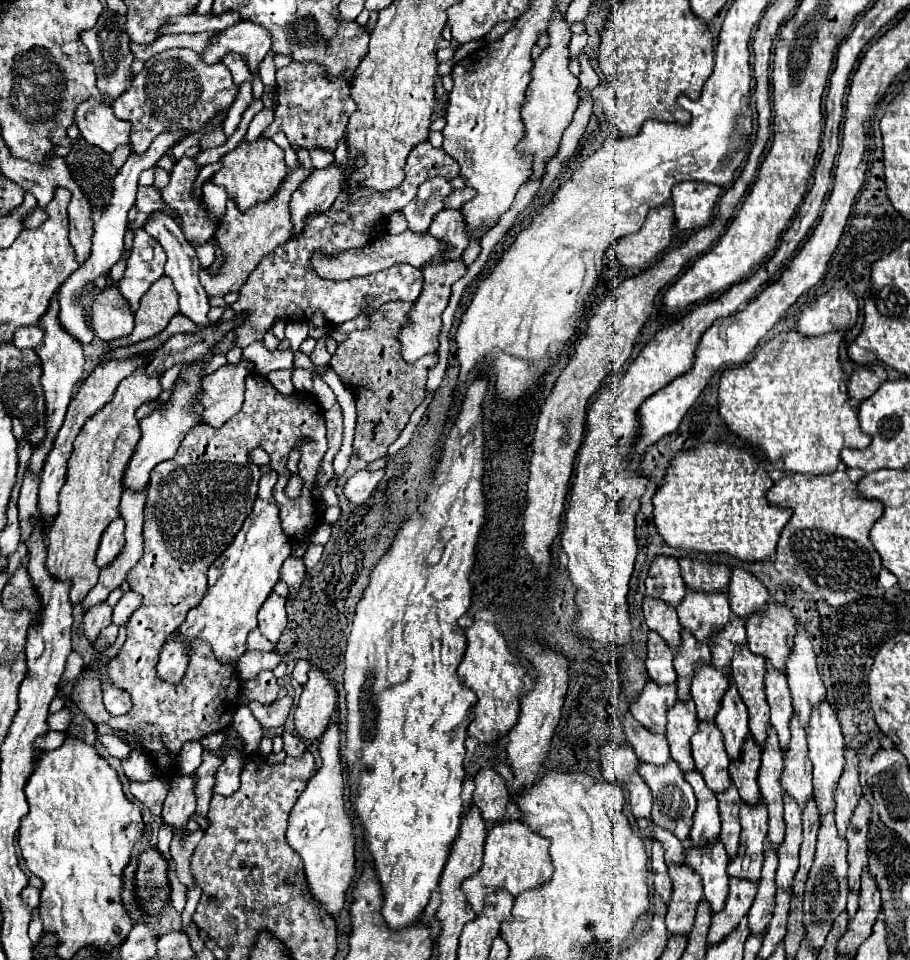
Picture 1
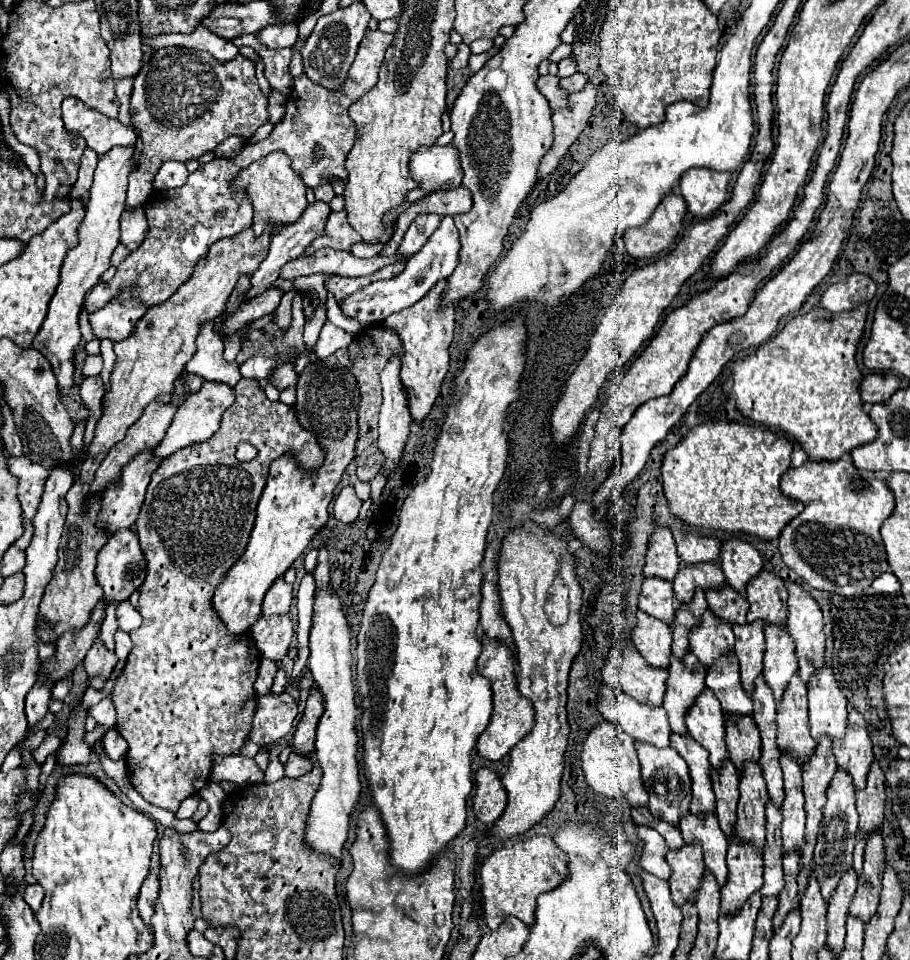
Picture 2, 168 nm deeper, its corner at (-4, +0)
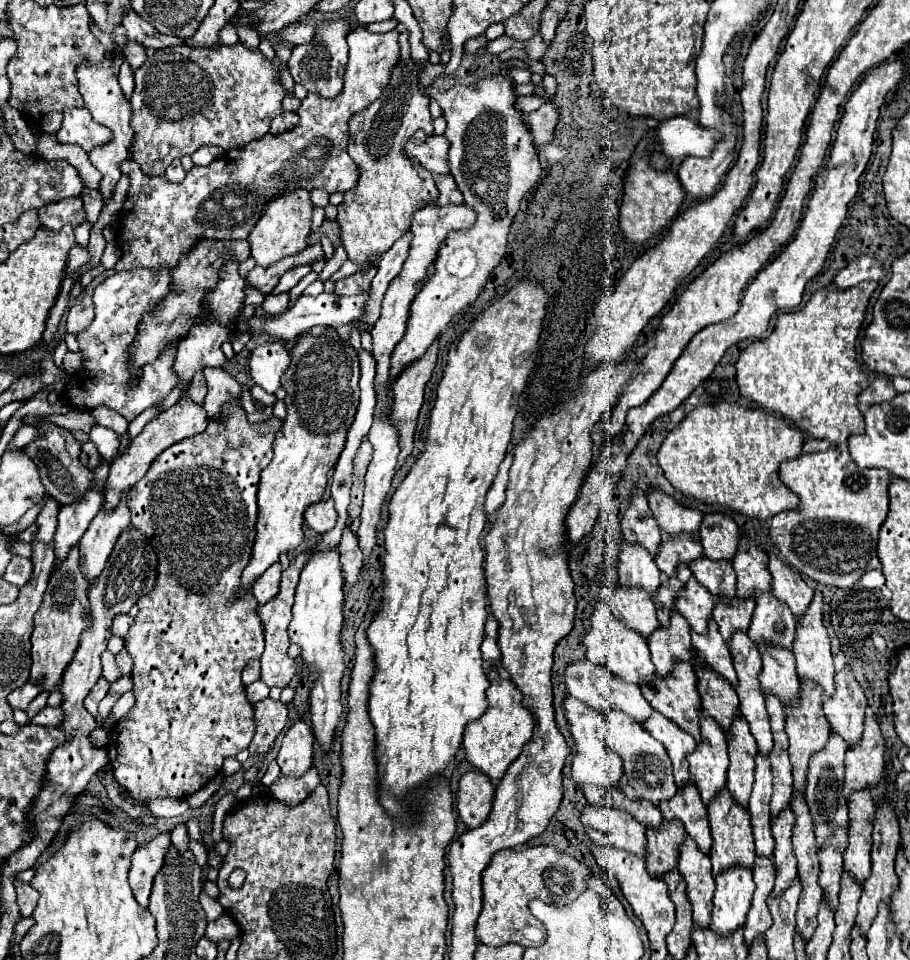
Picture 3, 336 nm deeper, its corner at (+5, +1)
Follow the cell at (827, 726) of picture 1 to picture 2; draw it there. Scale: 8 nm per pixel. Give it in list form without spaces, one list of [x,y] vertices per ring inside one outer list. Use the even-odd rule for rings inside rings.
[[[828,665],[814,671],[808,681],[810,731],[814,739],[828,735],[830,739],[844,737],[846,731],[846,697],[842,695],[834,673]]]

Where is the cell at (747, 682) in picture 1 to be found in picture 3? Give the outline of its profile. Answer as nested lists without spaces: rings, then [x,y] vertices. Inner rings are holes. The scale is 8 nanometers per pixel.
[[[733,598],[729,604],[723,604],[723,602],[715,604],[713,620],[717,622],[719,632],[725,638],[727,646],[729,646],[735,632],[739,632],[739,630],[747,632],[753,610],[755,610],[755,600],[753,598],[749,598],[749,602],[741,602],[739,598]]]

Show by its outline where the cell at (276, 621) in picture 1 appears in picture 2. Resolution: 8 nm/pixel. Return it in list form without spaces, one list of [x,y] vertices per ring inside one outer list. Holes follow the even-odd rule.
[[[278,577],[276,583],[270,587],[270,591],[264,595],[262,613],[284,615],[290,611],[290,605],[292,605],[292,585],[288,585],[284,577]]]

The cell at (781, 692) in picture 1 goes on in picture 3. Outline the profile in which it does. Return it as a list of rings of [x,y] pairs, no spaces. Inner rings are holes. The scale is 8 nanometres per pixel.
[[[771,592],[755,594],[755,612],[747,636],[757,644],[791,648],[795,638],[795,618],[787,606],[781,606]]]

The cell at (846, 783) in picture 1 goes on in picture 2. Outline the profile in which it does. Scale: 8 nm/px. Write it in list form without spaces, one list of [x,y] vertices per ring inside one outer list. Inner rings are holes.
[[[848,703],[848,707],[850,711],[848,711],[846,735],[838,739],[838,743],[834,743],[834,755],[838,765],[852,775],[854,789],[862,791],[866,787],[866,775],[874,759],[874,753],[866,719],[852,703]]]

